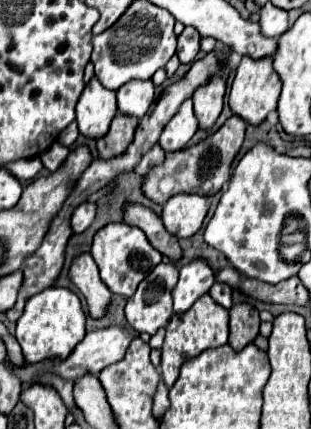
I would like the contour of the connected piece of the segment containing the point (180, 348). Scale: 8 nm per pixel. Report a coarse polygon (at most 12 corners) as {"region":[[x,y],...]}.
{"region":[[202,295],[172,315],[162,345],[162,379],[228,341],[228,311]]}

